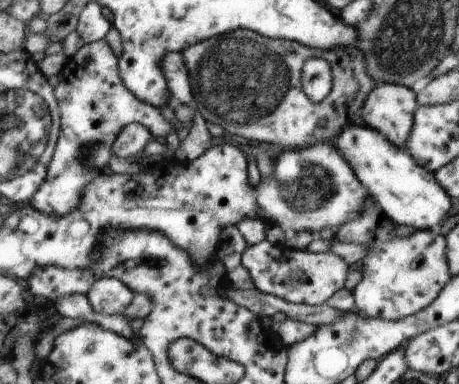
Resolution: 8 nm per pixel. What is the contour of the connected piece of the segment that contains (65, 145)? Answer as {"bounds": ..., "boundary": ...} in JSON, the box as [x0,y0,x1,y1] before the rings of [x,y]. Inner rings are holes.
{"bounds":[29,41,177,215],"boundary":[[[107,41],[85,44],[67,62],[54,90],[61,110],[61,132],[45,182],[29,202],[45,215],[67,215],[79,207],[85,187],[107,170],[116,154],[112,148],[118,135],[131,123],[141,123],[154,136],[164,138],[177,131],[159,108],[143,103],[123,83],[118,56]]]}

